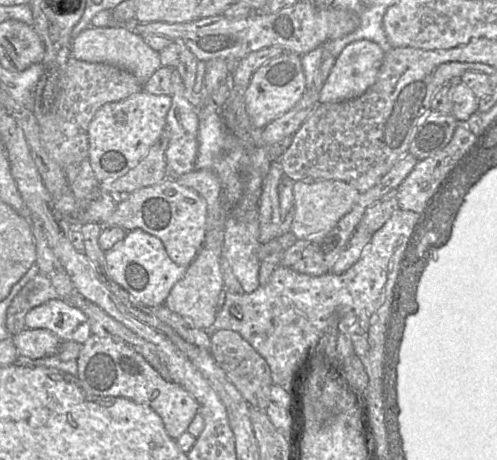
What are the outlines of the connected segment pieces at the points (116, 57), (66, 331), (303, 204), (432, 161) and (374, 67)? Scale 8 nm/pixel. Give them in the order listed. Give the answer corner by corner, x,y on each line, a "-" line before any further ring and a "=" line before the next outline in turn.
125,26
87,27
73,39
71,57
89,63
108,63
123,68
143,85
161,67
159,52
145,44
141,35
132,28
=
51,299
32,308
25,315
29,329
43,328
52,331
60,340
83,344
91,335
87,316
79,308
63,299
=
341,180
295,181
292,192
295,214
291,232
298,240
330,231
351,210
360,194
355,187
=
459,122
449,143
437,153
418,161
412,171
397,187
399,209
421,213
440,181
475,140
476,135
468,129
466,122
=
362,39
347,45
336,57
319,95
319,103
334,103
353,99
365,93
376,81
385,52
375,42

